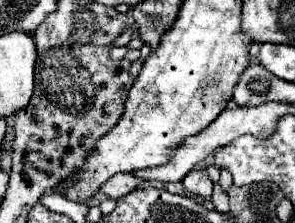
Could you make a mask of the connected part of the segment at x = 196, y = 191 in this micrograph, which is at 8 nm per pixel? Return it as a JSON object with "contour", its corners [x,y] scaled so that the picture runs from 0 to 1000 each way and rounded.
{"contour":[[[681,758],[634,776],[614,821],[620,821],[634,874],[681,883],[681,892],[715,892],[715,874],[722,874],[722,812]]]}

